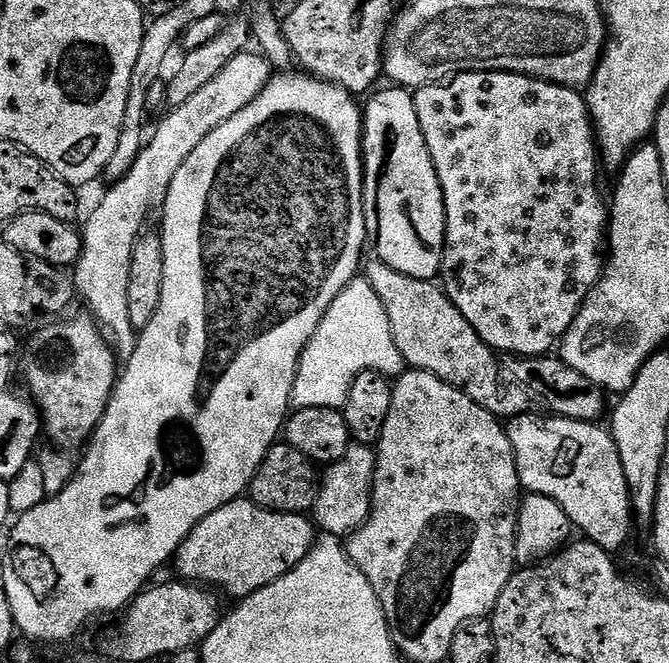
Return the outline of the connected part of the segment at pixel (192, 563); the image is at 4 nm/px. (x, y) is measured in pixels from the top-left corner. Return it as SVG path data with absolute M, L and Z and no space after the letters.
M251 498L232 500L226 506L214 510L214 514L202 518L202 522L198 522L194 530L190 530L190 534L176 551L174 568L179 575L180 572L184 575L181 577L185 581L211 586L221 593L229 592L235 598L243 598L294 570L294 566L298 566L302 558L306 558L306 554L316 543L317 535L318 529L307 515L298 512L271 512L255 504Z

